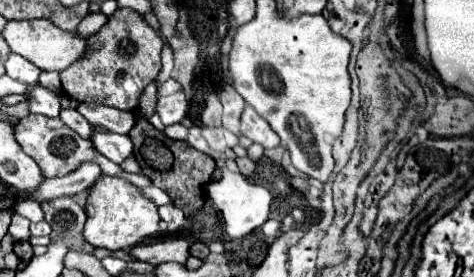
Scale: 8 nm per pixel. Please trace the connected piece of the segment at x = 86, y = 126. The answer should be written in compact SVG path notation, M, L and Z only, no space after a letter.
M62 109L60 119L62 119L64 125L68 125L70 129L74 129L80 137L92 141L92 125L76 109Z

